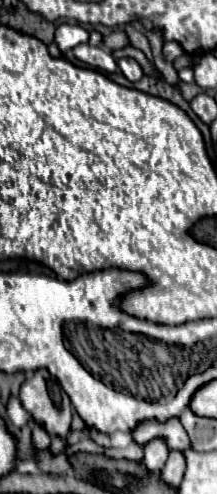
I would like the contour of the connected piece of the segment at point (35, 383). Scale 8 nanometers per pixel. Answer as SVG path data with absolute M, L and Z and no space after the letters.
M37 370L33 378L29 378L21 386L21 404L31 414L31 418L45 428L49 436L67 436L71 432L71 408L65 402L57 408L49 396L47 380L53 380L47 370Z

